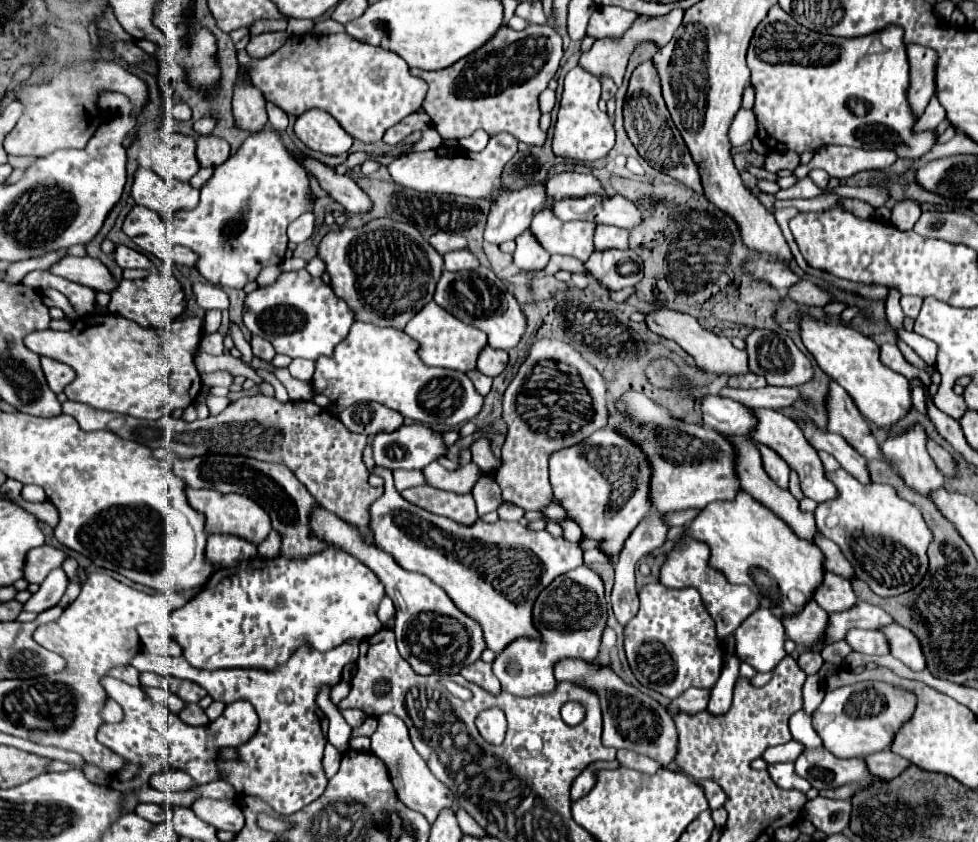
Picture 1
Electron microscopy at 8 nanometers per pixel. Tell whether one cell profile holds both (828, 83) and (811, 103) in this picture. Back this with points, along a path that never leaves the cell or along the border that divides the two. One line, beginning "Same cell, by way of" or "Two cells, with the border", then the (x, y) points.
Same cell, by way of (813, 89)

